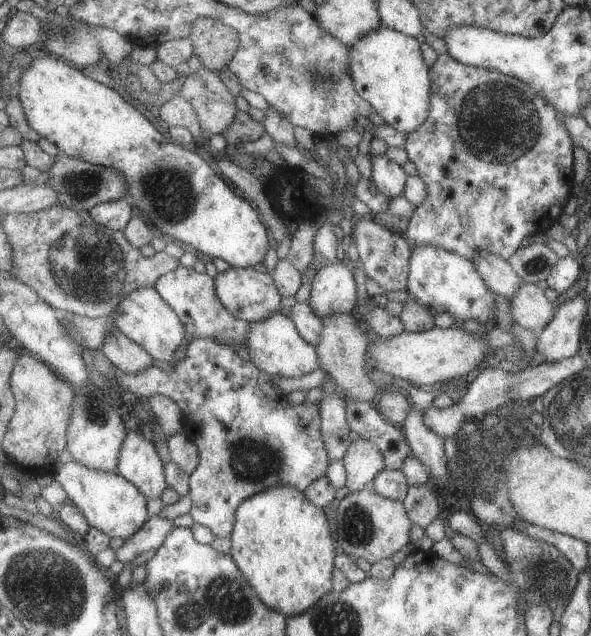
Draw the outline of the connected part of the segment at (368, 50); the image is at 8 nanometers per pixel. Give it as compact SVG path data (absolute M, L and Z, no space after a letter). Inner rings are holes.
M383 25L377 30L371 30L354 45L350 46L349 66L354 87L369 104L382 116L385 122L393 128L409 134L415 128L420 127L428 119L431 108L431 77L430 68L423 60L421 44L417 38L403 34Z

